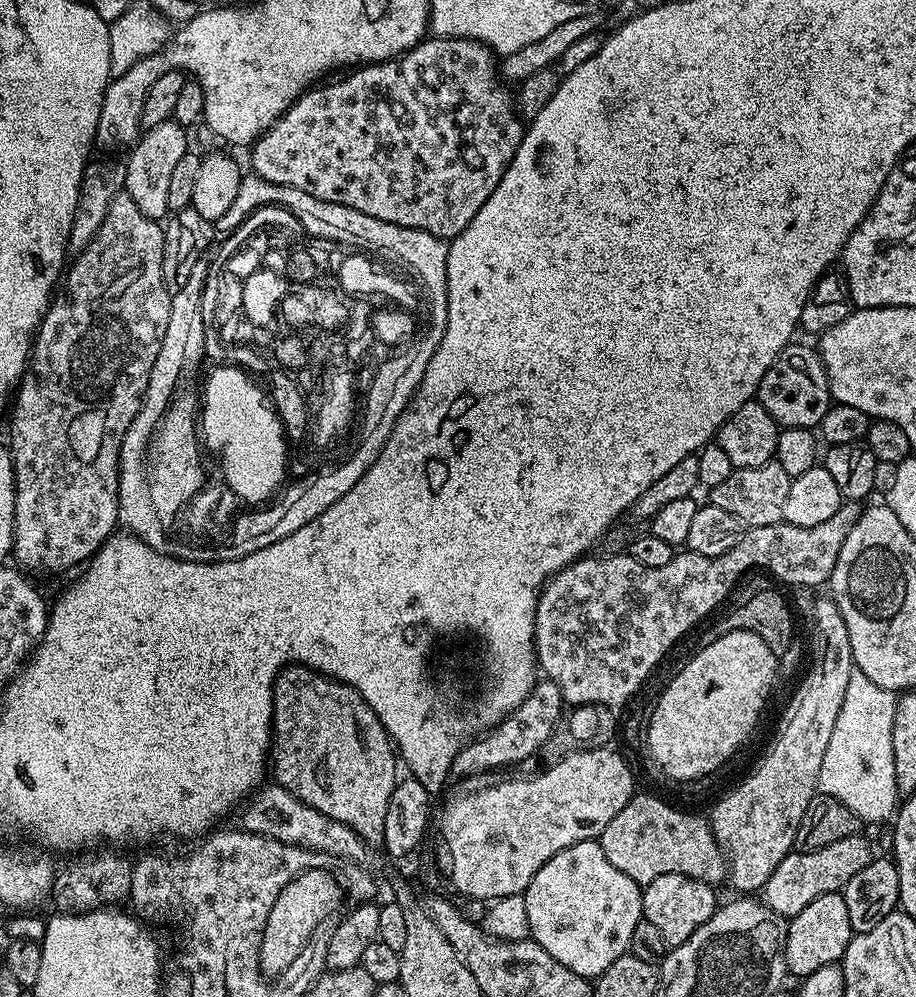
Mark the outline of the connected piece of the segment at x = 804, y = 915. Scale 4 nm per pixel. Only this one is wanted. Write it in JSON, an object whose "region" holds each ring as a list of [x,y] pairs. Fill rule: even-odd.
{"region":[[[840,892],[822,894],[806,906],[797,916],[787,921],[788,937],[784,947],[784,967],[796,978],[814,974],[822,966],[843,961],[844,951],[854,935],[850,926],[850,914],[846,911],[846,902]]]}

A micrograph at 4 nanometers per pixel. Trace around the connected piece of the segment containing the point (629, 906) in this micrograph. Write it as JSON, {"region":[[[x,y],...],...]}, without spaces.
{"region":[[[583,840],[554,854],[554,858],[550,858],[550,862],[546,862],[542,870],[534,874],[530,886],[522,895],[526,902],[526,922],[531,939],[542,946],[542,950],[546,950],[550,958],[562,962],[566,970],[589,978],[602,975],[606,966],[628,952],[634,926],[638,926],[644,915],[641,885],[636,884],[634,878],[626,878],[622,870],[610,866],[606,854],[602,854],[602,846],[596,840]]]}

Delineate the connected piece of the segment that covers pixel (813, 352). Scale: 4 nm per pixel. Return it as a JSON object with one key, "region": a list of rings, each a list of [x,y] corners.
{"region":[[[793,342],[784,347],[776,361],[766,370],[758,389],[758,403],[772,415],[777,425],[785,428],[815,429],[821,418],[826,414],[828,405],[833,403],[832,391],[828,389],[828,375],[820,360],[819,351],[815,347],[807,348],[804,344]]]}

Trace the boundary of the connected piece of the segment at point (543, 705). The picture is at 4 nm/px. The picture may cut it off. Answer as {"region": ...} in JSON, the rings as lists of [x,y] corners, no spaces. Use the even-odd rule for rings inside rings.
{"region":[[[537,683],[531,694],[509,716],[504,717],[489,731],[492,732],[489,736],[484,736],[473,744],[465,743],[461,747],[460,753],[452,759],[451,775],[476,776],[479,772],[490,771],[491,768],[504,768],[507,764],[520,764],[531,756],[535,757],[546,742],[546,738],[550,738],[565,708],[564,696],[557,684]]]}

